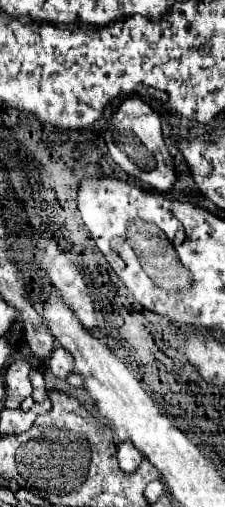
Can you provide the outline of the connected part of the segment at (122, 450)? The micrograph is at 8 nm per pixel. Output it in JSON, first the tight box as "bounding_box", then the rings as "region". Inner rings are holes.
{"bounding_box":[117,441,143,473],"region":[[[123,441],[117,447],[117,459],[119,459],[119,467],[129,473],[137,469],[143,455],[139,453],[139,449],[135,449],[135,445],[131,445],[131,441]]]}

